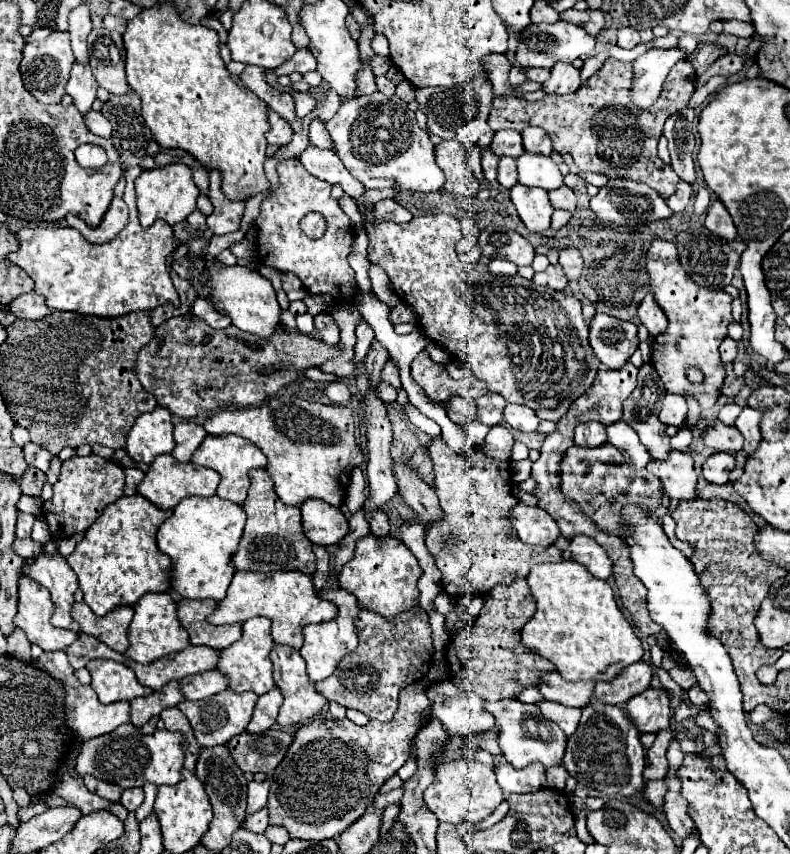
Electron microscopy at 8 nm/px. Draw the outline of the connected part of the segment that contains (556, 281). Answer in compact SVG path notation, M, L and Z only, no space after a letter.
M548 265L546 271L534 273L532 281L536 285L546 285L546 287L552 287L552 289L558 289L558 291L562 291L568 285L568 279L566 279L566 275L564 275L560 265Z

